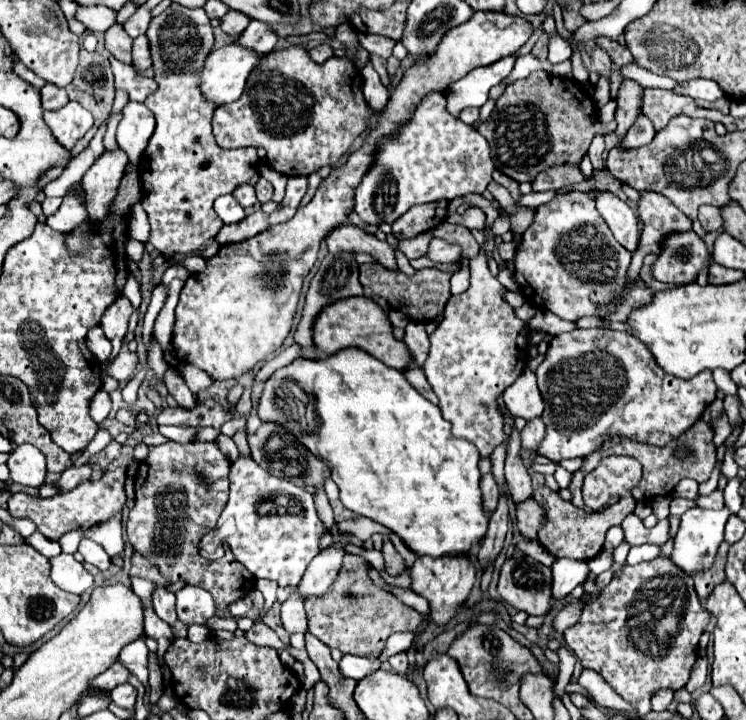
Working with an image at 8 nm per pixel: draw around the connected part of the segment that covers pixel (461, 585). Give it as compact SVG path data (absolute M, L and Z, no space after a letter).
M421 556L411 566L411 578L413 578L411 590L429 602L431 608L429 618L437 626L445 626L451 618L455 618L457 608L463 606L465 600L469 598L469 592L475 584L475 568L469 562L469 558L461 558L461 556L447 556L435 560L429 556Z

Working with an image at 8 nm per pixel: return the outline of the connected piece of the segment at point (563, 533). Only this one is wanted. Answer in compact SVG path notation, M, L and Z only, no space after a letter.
M545 484L535 490L533 498L539 502L539 506L545 510L545 514L549 514L549 524L545 524L541 528L541 534L539 534L541 546L549 554L553 554L555 558L565 556L565 558L577 558L577 560L591 560L591 558L595 558L601 552L601 548L603 548L607 530L611 526L615 526L615 524L621 524L625 520L625 516L629 516L635 510L635 504L637 504L635 498L629 494L629 496L623 496L613 506L607 506L607 508L597 510L597 512L587 512L583 508L577 508L577 506L565 502L559 496L559 492L551 490Z

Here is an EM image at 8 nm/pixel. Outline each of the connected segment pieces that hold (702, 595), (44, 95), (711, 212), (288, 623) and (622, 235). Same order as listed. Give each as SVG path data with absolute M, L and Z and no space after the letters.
M721 542L719 550L717 550L717 556L715 556L715 562L709 570L701 570L697 574L693 574L695 578L695 590L697 590L697 596L699 600L703 602L707 598L707 594L725 580L725 558L727 558L727 550L729 550L729 544L727 542Z
M47 84L41 90L41 102L43 102L43 110L59 110L69 102L69 98L67 98L65 90Z
M701 206L699 210L699 222L707 232L717 232L723 226L723 216L721 210L715 206Z
M297 590L281 604L281 620L289 634L295 632L307 632L307 616L303 608L305 596L299 596Z
M601 192L601 198L597 198L597 210L611 228L615 240L633 254L639 244L637 214L611 192Z

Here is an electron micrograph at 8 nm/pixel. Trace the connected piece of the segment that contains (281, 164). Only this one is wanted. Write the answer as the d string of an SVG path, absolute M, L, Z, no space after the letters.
M289 46L265 54L251 70L241 98L215 110L213 134L223 148L265 148L269 166L285 176L309 176L321 166L337 164L353 140L367 128L369 118L371 110L363 100L361 74L351 60L333 56L325 64L317 64L303 46Z

